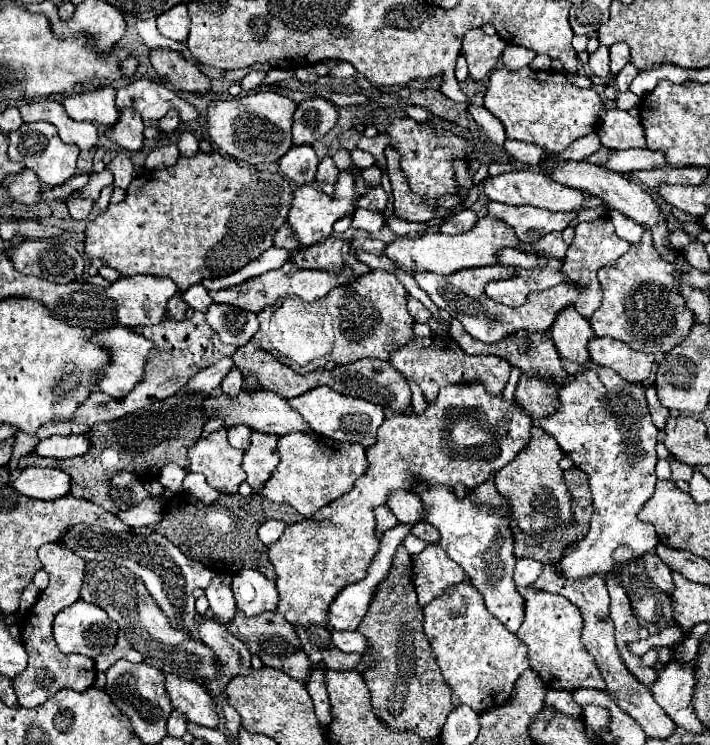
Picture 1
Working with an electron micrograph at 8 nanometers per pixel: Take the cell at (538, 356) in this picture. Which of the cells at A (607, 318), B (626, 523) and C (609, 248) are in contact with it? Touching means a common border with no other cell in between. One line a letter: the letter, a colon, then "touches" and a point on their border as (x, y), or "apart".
A: apart
B: touches (565, 383)
C: touches (496, 341)

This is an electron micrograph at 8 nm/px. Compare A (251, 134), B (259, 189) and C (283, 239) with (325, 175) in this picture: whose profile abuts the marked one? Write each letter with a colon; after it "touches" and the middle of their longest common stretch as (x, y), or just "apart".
A: apart
B: apart
C: apart

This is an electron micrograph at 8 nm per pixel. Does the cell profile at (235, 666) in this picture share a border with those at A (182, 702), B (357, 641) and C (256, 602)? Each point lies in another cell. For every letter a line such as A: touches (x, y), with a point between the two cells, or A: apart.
A: apart
B: apart
C: apart

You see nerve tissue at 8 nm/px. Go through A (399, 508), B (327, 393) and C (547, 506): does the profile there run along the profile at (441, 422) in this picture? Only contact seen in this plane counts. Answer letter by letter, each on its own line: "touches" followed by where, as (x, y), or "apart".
A: touches (396, 488)
B: touches (376, 435)
C: touches (516, 455)

